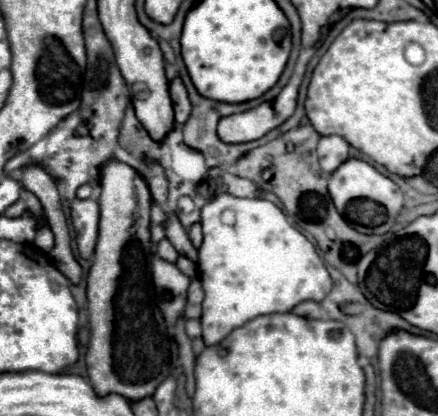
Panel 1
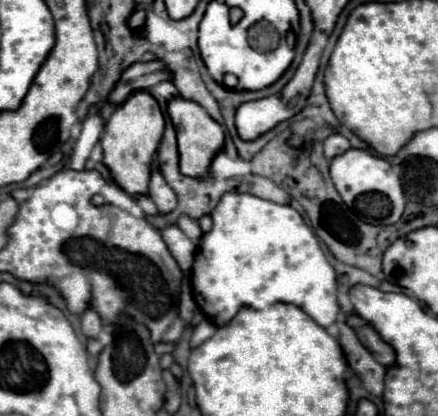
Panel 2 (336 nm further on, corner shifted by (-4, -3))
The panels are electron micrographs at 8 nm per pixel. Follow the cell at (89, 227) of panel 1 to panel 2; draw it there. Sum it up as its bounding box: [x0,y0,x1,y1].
[82,309,102,339]

